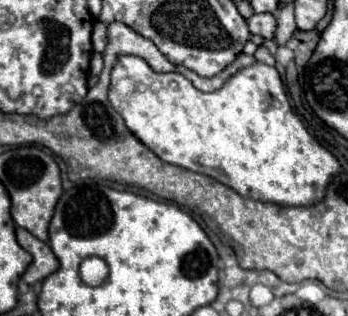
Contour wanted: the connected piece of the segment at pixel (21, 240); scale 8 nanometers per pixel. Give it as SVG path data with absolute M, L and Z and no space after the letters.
M20 226L16 228L16 238L18 238L18 244L32 254L32 264L22 274L22 280L26 284L32 286L34 282L44 280L46 276L50 276L52 272L58 270L58 260L46 242L38 240L26 228L20 228Z

